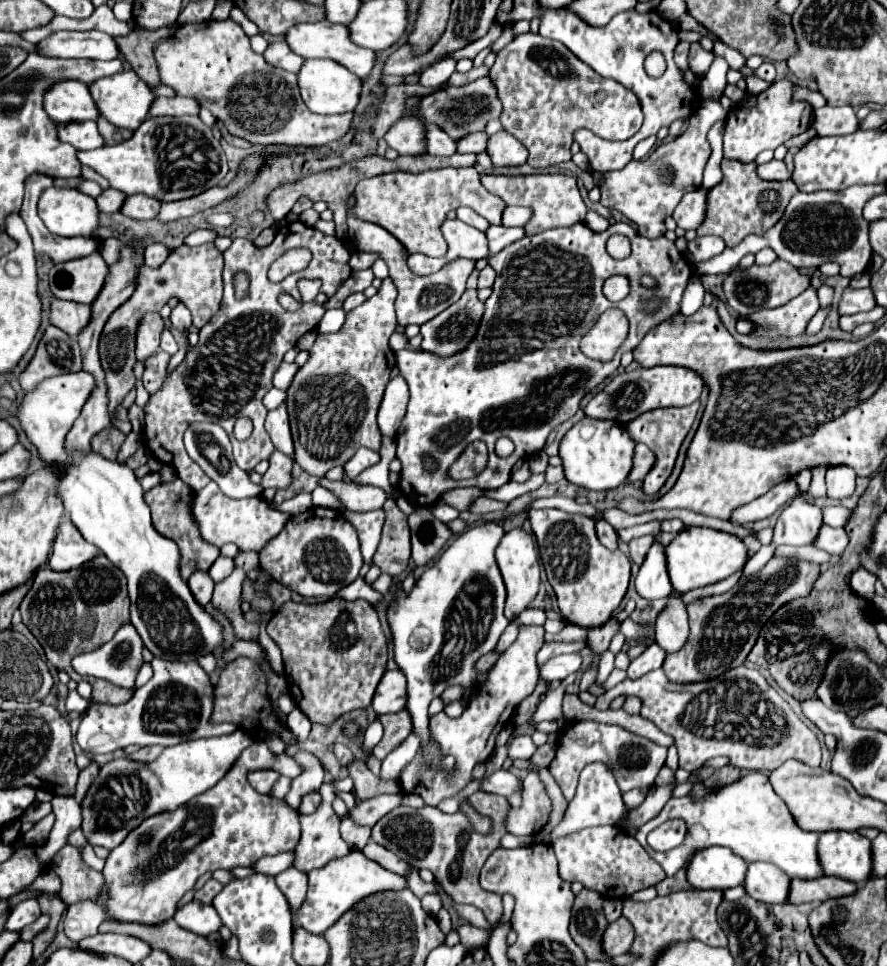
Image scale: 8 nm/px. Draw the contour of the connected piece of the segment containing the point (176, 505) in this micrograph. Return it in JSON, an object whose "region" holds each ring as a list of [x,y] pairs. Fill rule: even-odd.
{"region":[[[176,478],[174,482],[154,486],[150,492],[144,494],[144,500],[148,502],[148,506],[152,510],[154,528],[160,534],[164,534],[166,538],[172,538],[180,548],[180,554],[182,554],[182,578],[188,580],[194,570],[208,570],[212,566],[212,562],[218,558],[220,548],[206,542],[204,538],[200,538],[200,528],[198,528],[198,522],[196,522],[196,518],[192,514],[194,490],[190,490],[190,486],[186,486],[186,482]]]}

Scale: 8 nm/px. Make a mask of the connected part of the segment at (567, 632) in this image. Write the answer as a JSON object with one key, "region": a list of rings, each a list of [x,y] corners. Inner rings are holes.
{"region":[[[567,625],[561,632],[555,635],[549,635],[545,633],[544,640],[546,643],[558,641],[558,642],[576,642],[583,641],[587,642],[588,629],[577,626],[577,625]]]}

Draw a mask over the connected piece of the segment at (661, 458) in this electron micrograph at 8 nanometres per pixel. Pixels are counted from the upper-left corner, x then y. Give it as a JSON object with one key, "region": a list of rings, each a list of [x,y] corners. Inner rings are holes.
{"region":[[[698,402],[690,404],[690,406],[684,406],[684,408],[658,408],[658,410],[650,410],[650,412],[644,412],[642,416],[638,416],[636,420],[628,422],[626,424],[626,430],[630,432],[630,436],[636,440],[636,442],[642,442],[646,444],[654,454],[656,454],[656,464],[654,468],[648,472],[648,476],[644,478],[644,494],[646,496],[654,496],[658,494],[658,490],[664,486],[664,482],[668,480],[668,476],[672,474],[672,468],[674,468],[674,462],[676,462],[676,456],[678,456],[678,450],[696,418],[696,412],[698,412]]]}

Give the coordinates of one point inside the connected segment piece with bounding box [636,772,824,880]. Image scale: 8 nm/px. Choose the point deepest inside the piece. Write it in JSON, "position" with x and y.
{"position":[748,817]}

